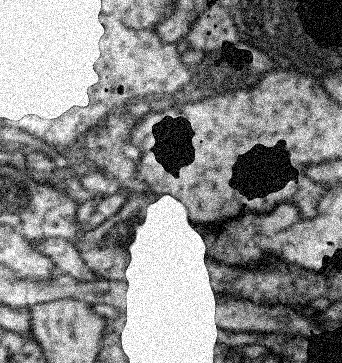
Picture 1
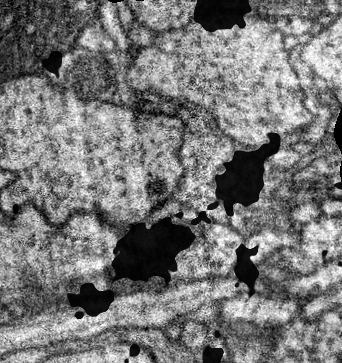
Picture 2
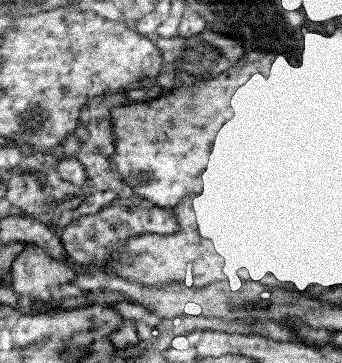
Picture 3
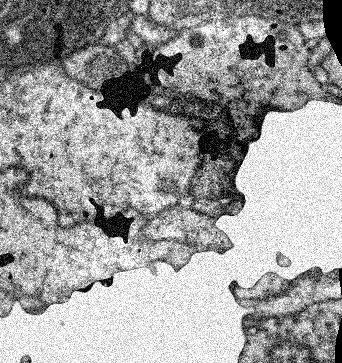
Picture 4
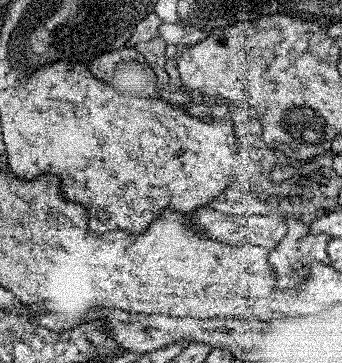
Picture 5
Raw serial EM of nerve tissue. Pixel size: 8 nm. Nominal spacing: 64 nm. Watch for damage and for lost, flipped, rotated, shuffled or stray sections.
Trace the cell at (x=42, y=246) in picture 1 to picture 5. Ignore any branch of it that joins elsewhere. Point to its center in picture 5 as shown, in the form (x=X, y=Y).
(x=338, y=225)

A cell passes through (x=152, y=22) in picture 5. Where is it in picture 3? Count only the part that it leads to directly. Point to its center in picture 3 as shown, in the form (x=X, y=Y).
(x=192, y=24)

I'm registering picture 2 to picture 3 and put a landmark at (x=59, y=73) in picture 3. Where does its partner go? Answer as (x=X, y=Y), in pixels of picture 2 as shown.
(x=233, y=78)

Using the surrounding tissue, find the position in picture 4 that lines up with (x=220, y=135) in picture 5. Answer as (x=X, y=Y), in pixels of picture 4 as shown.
(x=191, y=135)

